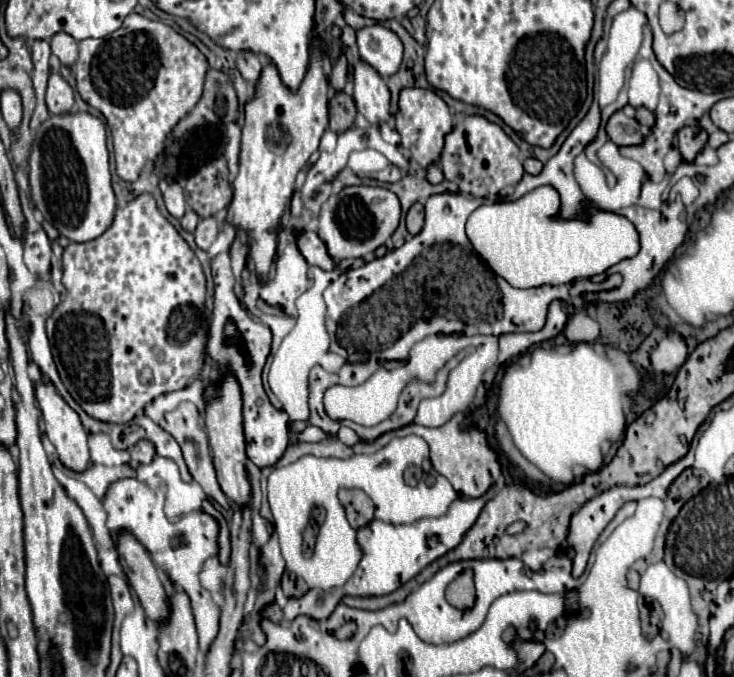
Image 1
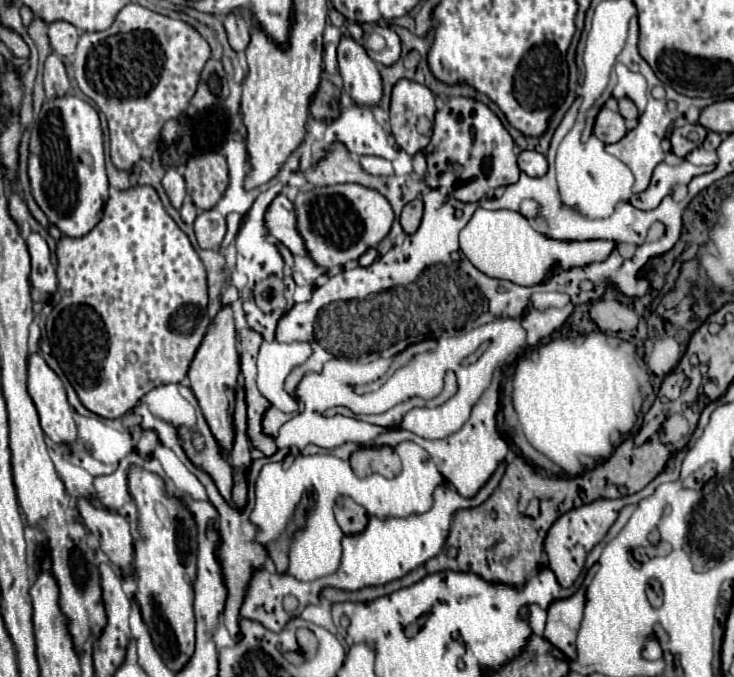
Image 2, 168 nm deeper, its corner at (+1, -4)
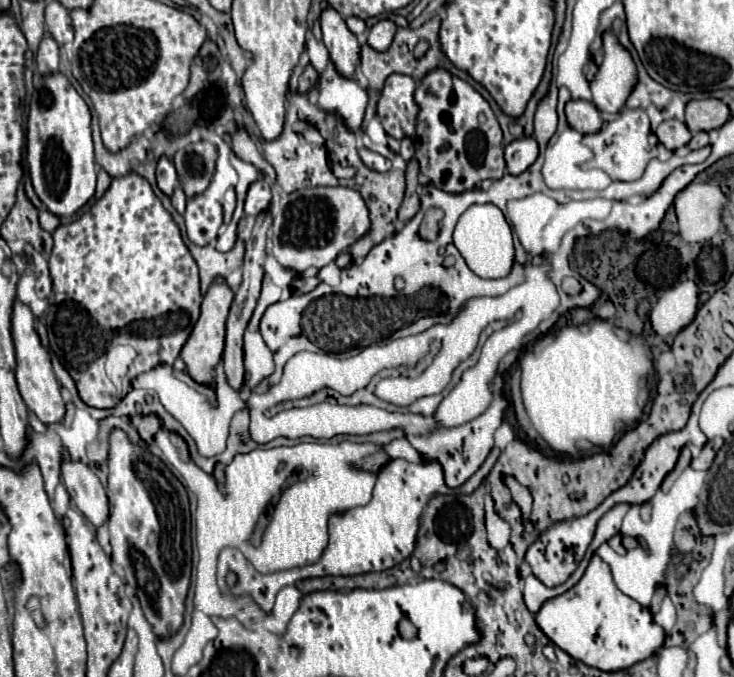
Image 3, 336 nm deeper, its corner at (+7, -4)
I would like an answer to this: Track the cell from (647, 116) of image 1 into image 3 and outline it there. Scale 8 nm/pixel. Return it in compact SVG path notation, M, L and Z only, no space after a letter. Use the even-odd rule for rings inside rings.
M604 35L604 61L598 67L594 81L590 81L596 107L604 113L618 113L636 83L636 67L630 53L616 43L616 35Z

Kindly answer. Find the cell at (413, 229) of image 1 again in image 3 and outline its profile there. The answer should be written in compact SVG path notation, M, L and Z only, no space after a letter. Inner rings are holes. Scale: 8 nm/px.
M412 193L412 195L408 195L408 197L402 201L400 211L398 211L398 219L400 219L402 223L406 223L406 221L410 221L410 219L418 213L418 209L420 209L420 199L418 199L416 193Z

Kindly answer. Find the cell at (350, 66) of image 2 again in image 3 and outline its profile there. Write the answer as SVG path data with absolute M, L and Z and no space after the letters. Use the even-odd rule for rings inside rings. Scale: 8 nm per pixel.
M324 9L320 15L324 45L330 53L330 61L342 77L354 79L356 67L360 65L360 45L354 33L346 27L344 19L332 11Z

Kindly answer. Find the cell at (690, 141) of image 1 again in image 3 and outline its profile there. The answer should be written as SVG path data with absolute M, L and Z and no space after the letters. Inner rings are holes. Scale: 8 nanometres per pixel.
M670 119L670 121L662 121L656 129L656 137L660 139L660 143L668 149L668 151L674 151L678 147L684 147L688 145L688 141L692 139L692 133L688 131L688 127L676 119Z

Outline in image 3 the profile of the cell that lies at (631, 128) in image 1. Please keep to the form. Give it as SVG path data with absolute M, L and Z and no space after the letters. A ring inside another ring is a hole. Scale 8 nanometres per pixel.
M570 101L566 105L566 115L568 115L568 123L572 129L580 131L582 135L590 135L590 133L598 133L604 125L604 119L598 111L598 107L590 101Z

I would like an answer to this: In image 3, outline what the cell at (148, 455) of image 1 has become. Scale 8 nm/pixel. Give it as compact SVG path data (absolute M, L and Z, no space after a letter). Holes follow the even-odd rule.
M146 415L146 417L140 417L140 423L138 423L138 433L140 433L140 439L150 443L154 433L160 429L160 419L156 419L156 415Z

